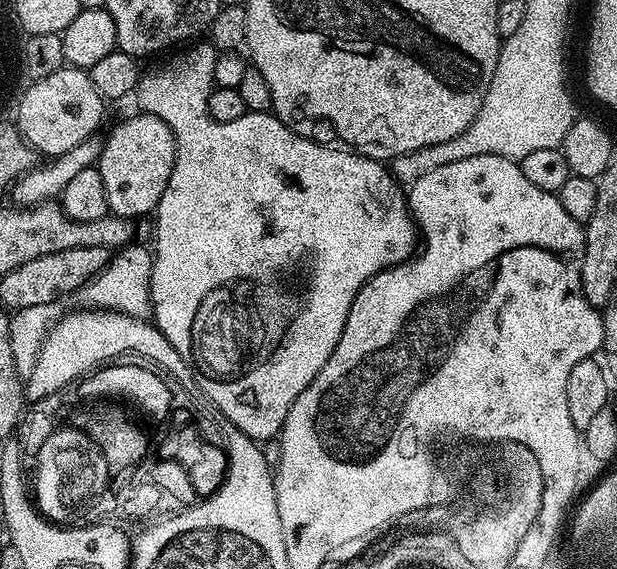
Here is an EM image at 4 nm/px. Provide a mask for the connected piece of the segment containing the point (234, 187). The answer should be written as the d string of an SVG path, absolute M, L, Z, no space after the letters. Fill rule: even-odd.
M197 41L192 44L193 47L190 51L185 51L182 55L170 54L169 60L166 63L161 63L158 67L153 67L150 71L146 70L141 76L141 80L137 82L137 90L135 92L135 100L142 112L159 117L163 121L167 121L167 125L172 129L173 136L177 142L177 152L175 153L175 165L171 169L171 181L167 181L167 189L163 189L163 197L159 201L157 210L155 212L155 220L157 219L157 247L152 248L153 253L153 268L151 269L151 301L153 302L153 315L159 317L159 315L185 315L181 319L181 331L185 335L176 336L173 339L175 349L179 353L179 357L183 357L183 361L187 364L192 364L193 351L197 354L199 362L205 366L205 371L200 369L194 370L193 381L194 384L200 385L200 383L217 383L213 387L213 403L222 411L224 422L234 423L239 430L242 431L247 437L256 439L258 441L266 441L272 437L280 436L281 427L285 423L287 413L291 409L291 405L299 397L299 393L303 393L303 389L307 389L307 385L311 385L311 381L319 373L319 369L323 369L323 365L327 361L327 357L331 357L331 353L335 349L337 342L341 340L341 334L343 333L343 325L347 325L347 313L351 313L351 305L355 301L355 297L359 293L359 289L363 289L363 285L371 278L375 273L379 273L385 267L394 267L397 263L404 263L406 259L410 258L414 254L415 248L419 243L419 231L415 226L412 219L412 214L408 206L408 198L402 184L394 180L393 172L382 160L369 159L366 155L358 155L349 149L342 149L337 147L324 147L321 143L316 143L313 139L308 139L305 135L296 135L293 132L294 128L288 123L282 123L276 115L272 113L266 113L264 111L254 111L252 113L246 113L243 117L239 117L239 121L227 121L226 123L220 123L215 121L209 116L208 111L205 109L203 102L203 91L201 95L201 59L206 61L212 61L217 58L219 52L212 43L208 41ZM237 371L249 371L242 379L237 379Z

